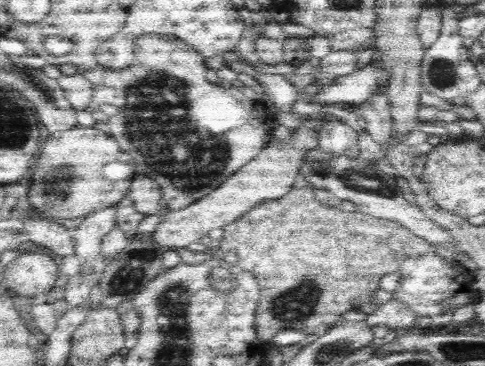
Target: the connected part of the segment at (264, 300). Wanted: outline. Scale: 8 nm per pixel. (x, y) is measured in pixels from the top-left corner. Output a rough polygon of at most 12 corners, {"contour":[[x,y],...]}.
{"contour":[[298,176],[223,229],[256,337],[323,336],[431,245]]}

